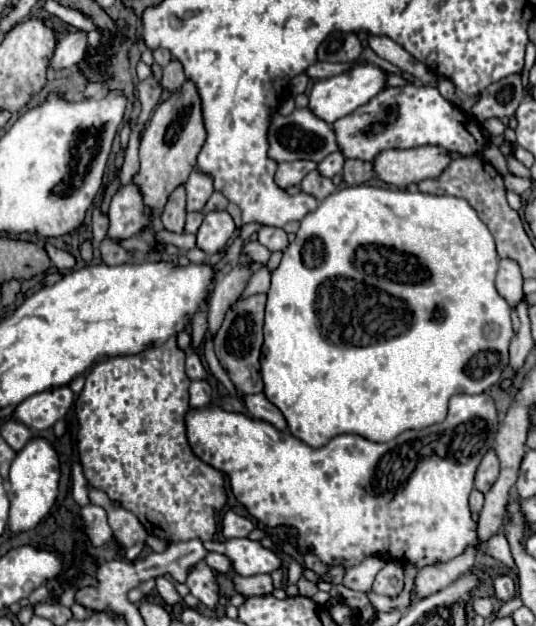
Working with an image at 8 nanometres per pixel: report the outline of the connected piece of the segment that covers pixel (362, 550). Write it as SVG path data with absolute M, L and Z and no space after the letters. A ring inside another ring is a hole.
M487 393L453 395L449 401L449 415L443 423L425 429L409 429L387 443L375 443L359 435L337 435L325 447L311 449L289 431L279 431L267 421L225 411L215 405L189 409L183 421L193 453L203 463L229 475L231 491L249 515L269 529L297 529L297 545L313 553L327 567L341 565L347 571L371 555L385 555L393 561L423 569L427 565L447 563L465 553L467 547L475 547L477 553L491 555L515 571L503 533L481 541L469 509L469 493L473 491L477 465L493 447L499 431L497 409Z

